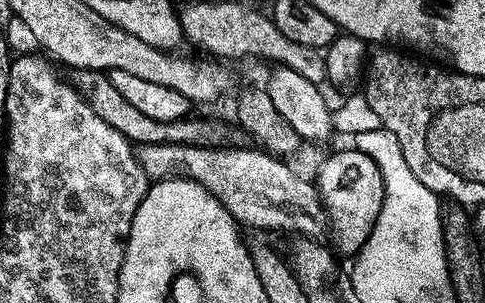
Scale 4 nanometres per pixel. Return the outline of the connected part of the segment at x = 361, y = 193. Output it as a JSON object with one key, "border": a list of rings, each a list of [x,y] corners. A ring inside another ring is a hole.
{"border":[[[356,150],[348,151],[337,152],[322,162],[315,185],[325,206],[328,227],[332,235],[337,235],[336,251],[356,254],[367,242],[379,218],[379,210],[383,206],[383,178],[371,157]]]}

